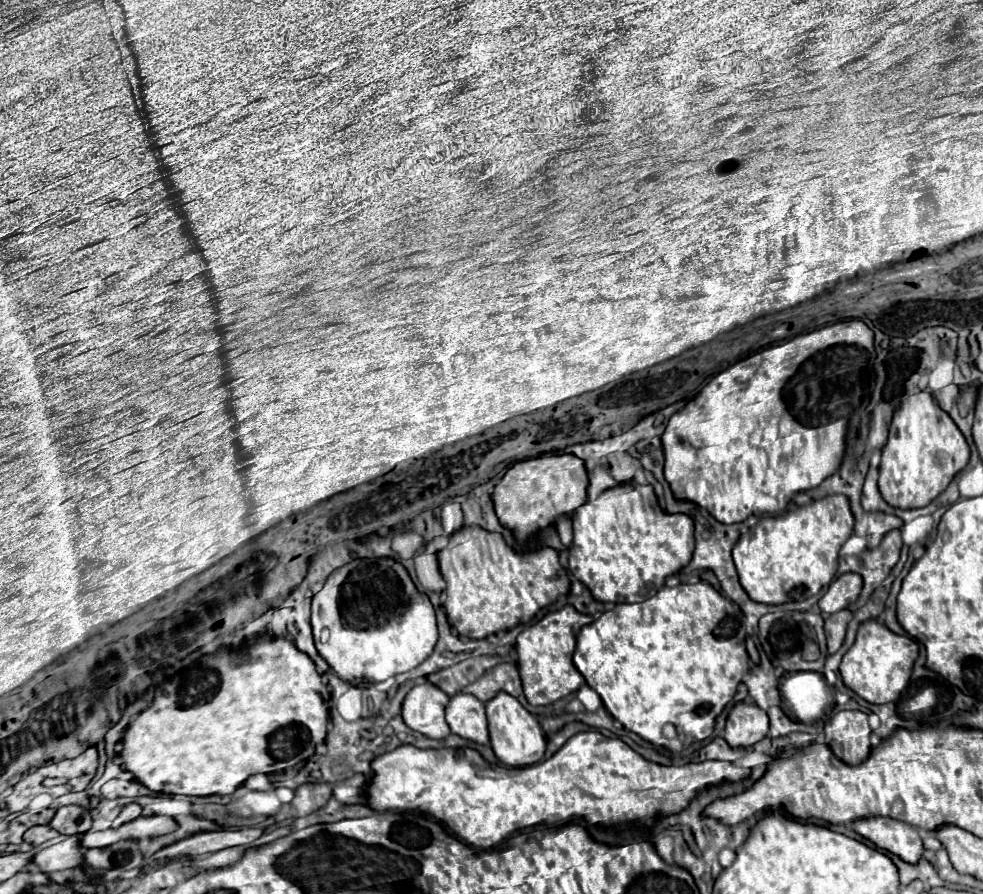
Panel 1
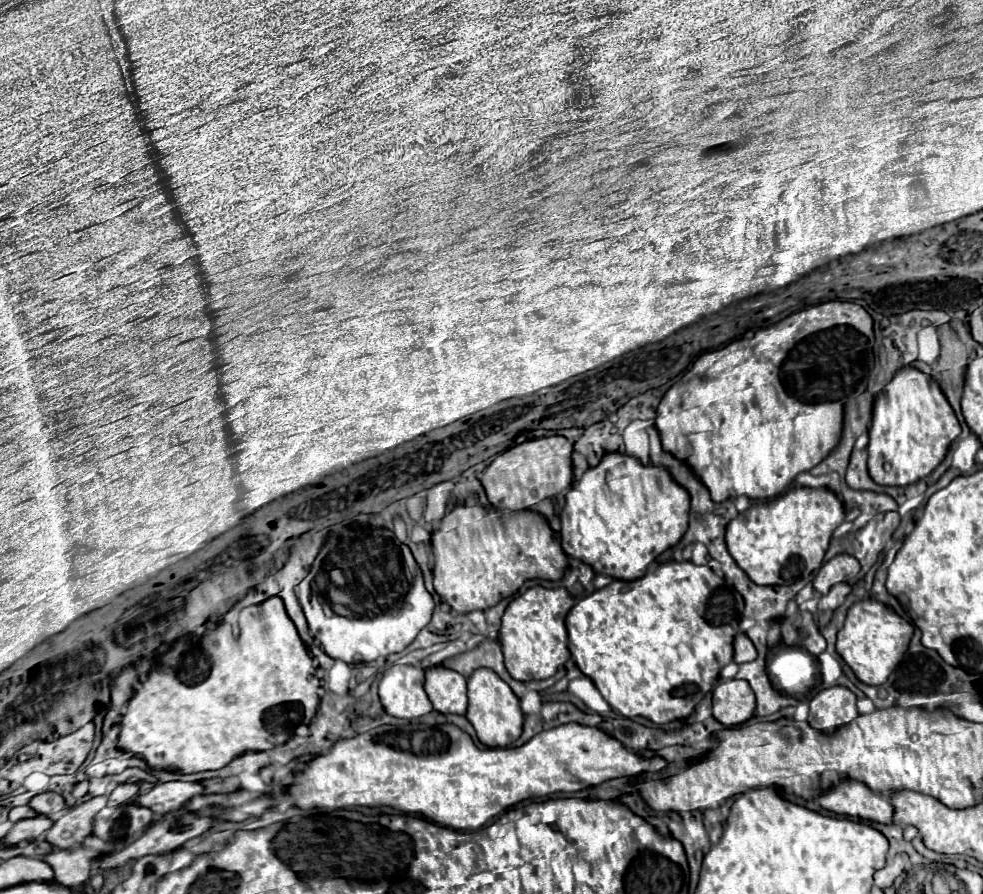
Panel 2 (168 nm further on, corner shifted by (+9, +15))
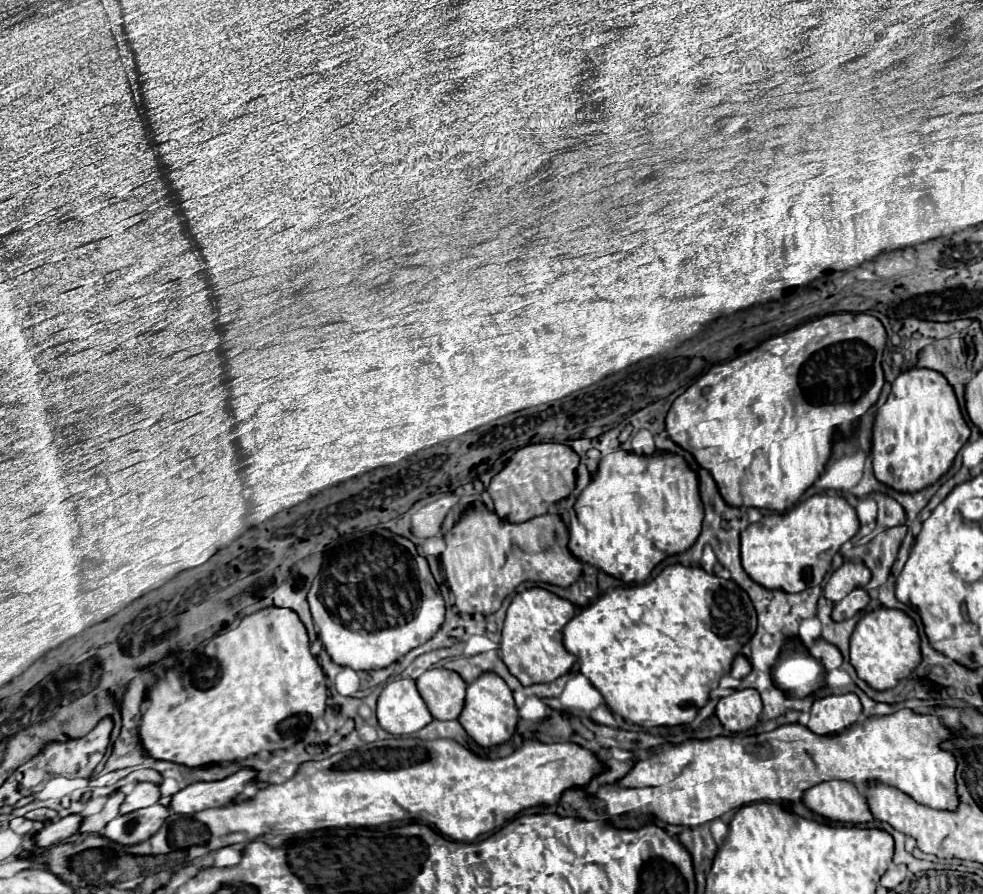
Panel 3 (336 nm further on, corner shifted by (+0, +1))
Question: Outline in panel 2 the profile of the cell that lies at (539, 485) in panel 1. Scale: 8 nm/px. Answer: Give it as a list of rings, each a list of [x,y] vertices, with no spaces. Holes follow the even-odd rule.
[[[563,436],[527,440],[501,452],[481,476],[489,502],[499,510],[527,510],[545,498],[565,492],[573,484],[571,452],[573,444]]]

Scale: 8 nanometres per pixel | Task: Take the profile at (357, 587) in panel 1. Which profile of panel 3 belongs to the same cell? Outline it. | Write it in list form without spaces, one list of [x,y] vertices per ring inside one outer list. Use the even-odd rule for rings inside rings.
[[[378,526],[354,532],[330,544],[322,570],[310,586],[308,604],[318,638],[332,662],[354,670],[378,670],[390,666],[408,650],[430,640],[444,622],[444,598],[426,558],[416,552],[416,546],[408,538]]]

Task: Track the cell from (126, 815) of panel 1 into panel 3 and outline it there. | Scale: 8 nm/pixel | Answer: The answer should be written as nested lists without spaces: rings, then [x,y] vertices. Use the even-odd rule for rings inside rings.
[[[140,782],[134,786],[134,790],[126,796],[126,800],[120,806],[120,814],[128,814],[146,806],[152,806],[160,800],[160,786],[152,782]]]

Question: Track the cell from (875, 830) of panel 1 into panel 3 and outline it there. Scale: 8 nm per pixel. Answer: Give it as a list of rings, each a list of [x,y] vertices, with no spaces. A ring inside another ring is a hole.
[[[844,780],[820,782],[808,788],[802,800],[806,808],[830,820],[854,822],[854,824],[872,820],[864,796],[858,792],[858,788],[852,782],[844,782]]]

